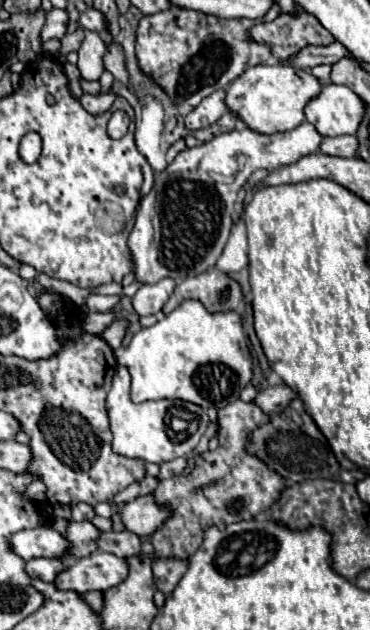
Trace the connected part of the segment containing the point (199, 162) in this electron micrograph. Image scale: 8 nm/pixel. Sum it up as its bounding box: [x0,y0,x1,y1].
[128,122,322,284]

